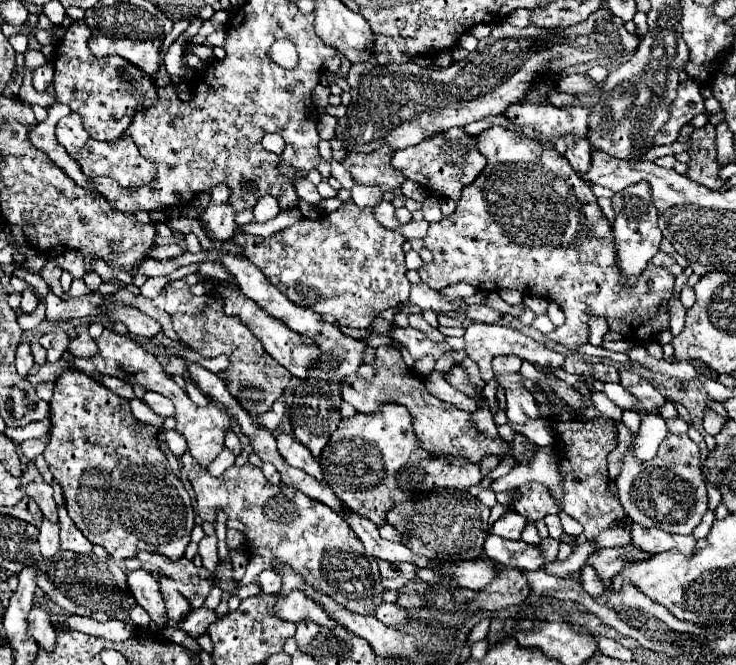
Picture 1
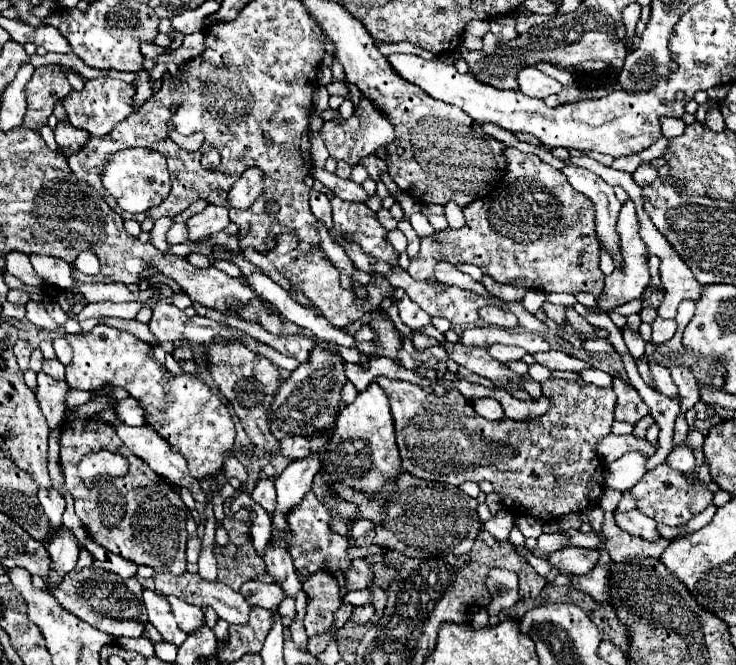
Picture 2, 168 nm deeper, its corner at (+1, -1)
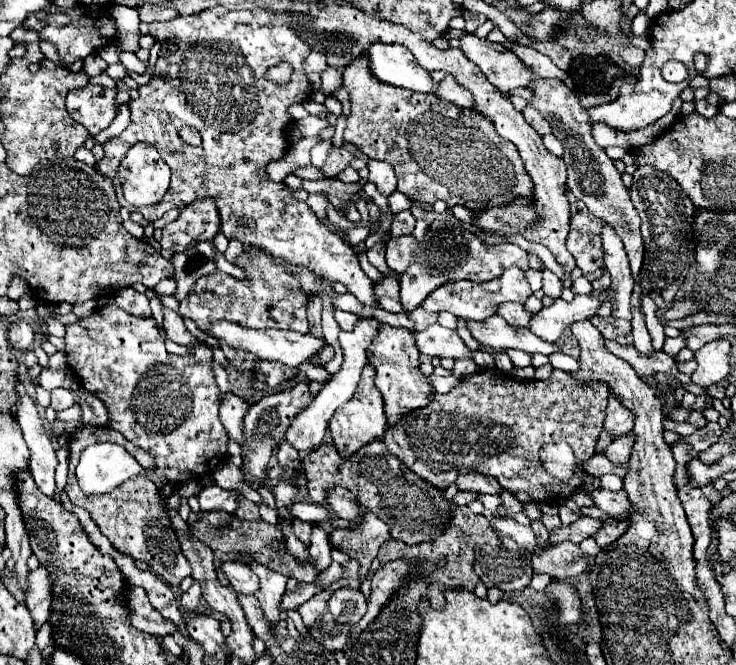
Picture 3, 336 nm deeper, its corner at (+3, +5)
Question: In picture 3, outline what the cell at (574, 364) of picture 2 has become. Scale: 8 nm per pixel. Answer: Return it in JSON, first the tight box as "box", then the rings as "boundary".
{"box":[467,316,559,356],"boundary":[[[491,316],[483,322],[471,322],[469,320],[467,328],[471,330],[473,338],[479,344],[493,346],[497,350],[517,348],[517,350],[523,350],[527,354],[545,354],[545,356],[559,352],[557,344],[551,344],[551,342],[537,338],[527,328],[513,328],[499,316]]]}

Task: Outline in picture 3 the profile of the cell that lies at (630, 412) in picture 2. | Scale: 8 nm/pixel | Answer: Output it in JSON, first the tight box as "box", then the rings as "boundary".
{"box":[605,394,635,436],"boundary":[[[609,394],[605,430],[609,430],[611,434],[619,436],[619,434],[629,432],[633,428],[633,422],[635,422],[635,416],[631,414],[631,410],[627,410],[613,394]]]}

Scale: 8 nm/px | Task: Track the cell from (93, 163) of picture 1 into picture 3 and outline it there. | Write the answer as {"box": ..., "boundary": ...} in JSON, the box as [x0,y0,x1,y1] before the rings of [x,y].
{"box":[117,142,171,208],"boundary":[[[137,142],[117,168],[125,200],[135,208],[155,206],[169,190],[171,170],[161,160],[155,146]]]}

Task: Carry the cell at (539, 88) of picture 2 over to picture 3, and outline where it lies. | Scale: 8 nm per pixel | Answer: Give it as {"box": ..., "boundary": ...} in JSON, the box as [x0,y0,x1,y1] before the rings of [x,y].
{"box":[459,34,531,92],"boundary":[[[469,34],[461,38],[459,48],[483,70],[489,82],[493,82],[501,92],[531,84],[527,64],[503,44],[495,44],[485,38],[477,38],[475,34]]]}

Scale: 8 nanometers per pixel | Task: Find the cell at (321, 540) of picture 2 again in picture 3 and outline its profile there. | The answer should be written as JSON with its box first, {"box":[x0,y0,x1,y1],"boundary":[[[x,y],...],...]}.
{"box":[293,518,315,546],"boundary":[[[293,518],[293,532],[295,532],[295,536],[297,536],[305,546],[309,544],[309,536],[311,536],[313,528],[315,528],[313,522],[303,522],[303,520],[299,520],[299,518]]]}

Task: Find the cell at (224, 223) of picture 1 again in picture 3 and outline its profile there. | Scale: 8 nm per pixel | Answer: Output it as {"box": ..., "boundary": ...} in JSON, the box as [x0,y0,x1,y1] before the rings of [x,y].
{"box":[161,198,221,252],"boundary":[[[201,198],[191,202],[175,222],[163,228],[161,248],[173,252],[185,252],[197,246],[201,240],[213,240],[221,228],[219,210],[215,198]]]}

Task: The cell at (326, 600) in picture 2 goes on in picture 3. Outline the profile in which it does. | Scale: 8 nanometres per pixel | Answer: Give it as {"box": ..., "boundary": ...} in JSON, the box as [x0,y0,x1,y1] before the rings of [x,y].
{"box":[309,526,331,572],"boundary":[[[321,526],[315,528],[315,532],[311,534],[311,544],[309,544],[309,554],[313,558],[315,570],[317,572],[325,572],[331,566],[331,544],[329,544],[329,536],[325,534],[325,530]]]}

